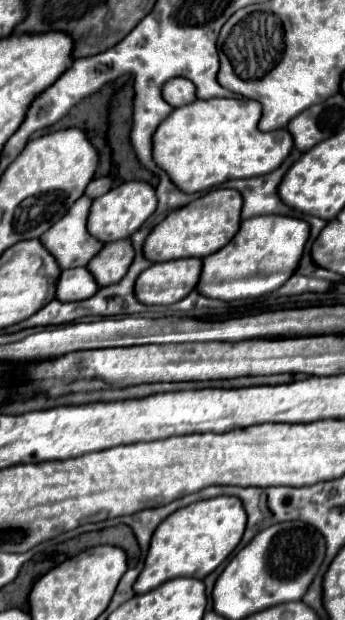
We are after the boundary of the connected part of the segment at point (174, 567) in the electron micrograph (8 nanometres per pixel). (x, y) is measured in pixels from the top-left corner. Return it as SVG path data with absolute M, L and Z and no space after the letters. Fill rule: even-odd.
M216 496L176 510L156 528L146 556L144 570L140 572L134 584L134 592L136 594L150 592L162 582L180 576L194 576L200 580L206 578L240 544L246 528L246 520L248 520L246 510L240 498L236 496Z

